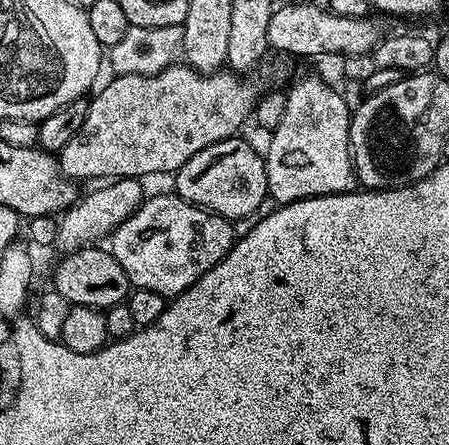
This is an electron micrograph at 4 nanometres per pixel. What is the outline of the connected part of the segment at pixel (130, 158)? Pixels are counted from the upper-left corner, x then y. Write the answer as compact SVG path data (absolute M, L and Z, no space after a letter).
M186 63L173 64L169 66L168 69L161 70L157 75L149 75L148 77L145 75L125 75L124 77L115 75L110 79L112 81L109 82L99 94L96 92L94 96L90 98L87 106L87 114L85 115L85 123L81 123L81 131L77 131L77 135L73 135L73 139L69 139L69 143L65 143L63 150L57 154L59 170L76 183L91 181L94 177L105 177L101 179L146 179L145 177L151 177L154 173L173 175L186 161L193 159L193 155L197 155L197 151L201 151L201 147L209 147L221 139L229 139L230 137L236 136L236 134L240 132L239 128L241 128L246 121L250 122L252 120L255 111L255 102L257 100L257 92L255 93L254 87L247 82L247 79L240 76L240 74L230 71L199 73Z

